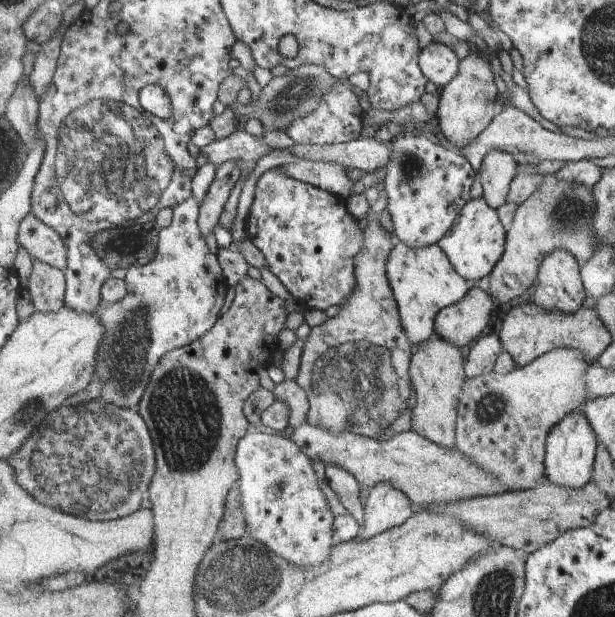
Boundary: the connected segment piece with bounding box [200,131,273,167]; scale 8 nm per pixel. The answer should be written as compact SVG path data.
M237 131L229 138L213 141L209 146L200 149L200 152L206 156L207 162L218 167L233 159L243 159L248 164L257 163L273 150L251 134Z

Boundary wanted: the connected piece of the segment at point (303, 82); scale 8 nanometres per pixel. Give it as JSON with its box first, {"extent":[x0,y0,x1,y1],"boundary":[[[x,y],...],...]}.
{"extent":[247,64,338,131],"boundary":[[[310,64],[290,69],[282,76],[272,77],[263,88],[259,100],[248,104],[247,116],[257,118],[264,131],[287,131],[297,119],[313,114],[313,111],[319,108],[323,92],[330,93],[338,84],[338,80],[325,67],[319,65]]]}

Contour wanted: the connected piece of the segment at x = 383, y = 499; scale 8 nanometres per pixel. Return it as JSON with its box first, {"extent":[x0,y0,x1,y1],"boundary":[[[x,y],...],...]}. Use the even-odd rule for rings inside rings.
{"extent":[355,483,414,539],"boundary":[[[379,483],[369,490],[364,504],[361,534],[355,539],[370,539],[401,526],[414,515],[414,502],[394,484]]]}

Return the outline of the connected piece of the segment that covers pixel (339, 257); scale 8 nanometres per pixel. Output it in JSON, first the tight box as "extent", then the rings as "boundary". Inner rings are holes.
{"extent":[247,168,366,311],"boundary":[[[271,168],[267,172],[264,172],[261,178],[257,181],[256,197],[254,198],[254,204],[248,216],[247,230],[249,238],[251,238],[251,240],[264,252],[271,271],[278,276],[288,292],[298,301],[298,304],[305,306],[308,310],[313,309],[325,311],[327,308],[331,308],[331,306],[342,307],[352,297],[355,289],[358,287],[356,259],[364,249],[366,238],[365,230],[359,228],[357,221],[358,220],[350,213],[349,208],[347,208],[347,200],[338,197],[328,190],[297,180],[295,177],[288,175],[285,171],[280,172],[277,168]]]}

